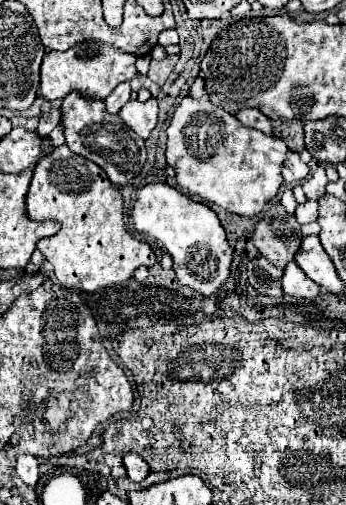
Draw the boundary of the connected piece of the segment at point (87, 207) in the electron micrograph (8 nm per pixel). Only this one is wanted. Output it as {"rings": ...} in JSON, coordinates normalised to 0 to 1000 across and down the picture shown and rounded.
{"rings":[[[191,285],[121,309],[75,384],[75,424],[92,436],[168,436],[173,455],[110,479],[110,495],[156,527],[173,562],[243,578],[347,562],[382,550],[399,527],[439,527],[451,507],[422,479],[382,471],[353,436],[353,384],[318,364],[283,325],[202,301]]]}

